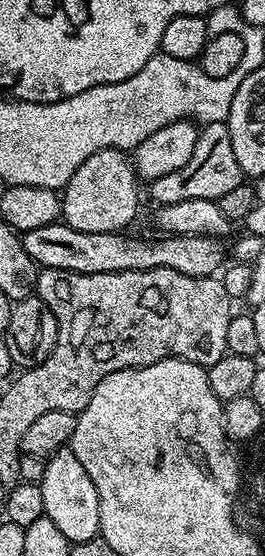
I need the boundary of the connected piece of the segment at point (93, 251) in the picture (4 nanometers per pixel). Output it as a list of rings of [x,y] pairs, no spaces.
[[[58,222],[24,233],[21,241],[23,250],[27,250],[34,264],[41,268],[58,268],[79,274],[170,268],[188,276],[211,276],[222,267],[221,259],[225,254],[227,256],[226,249],[225,252],[221,249],[222,241],[211,236],[165,238],[162,244],[148,244],[145,240],[124,240],[123,237],[121,232],[87,234],[83,230],[71,230],[71,226]]]

